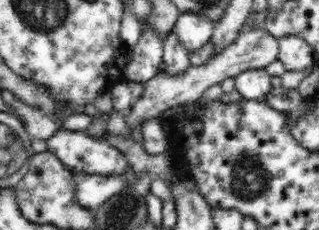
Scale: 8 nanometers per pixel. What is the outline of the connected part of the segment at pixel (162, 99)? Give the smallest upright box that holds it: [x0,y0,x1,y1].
[124,25,279,142]

